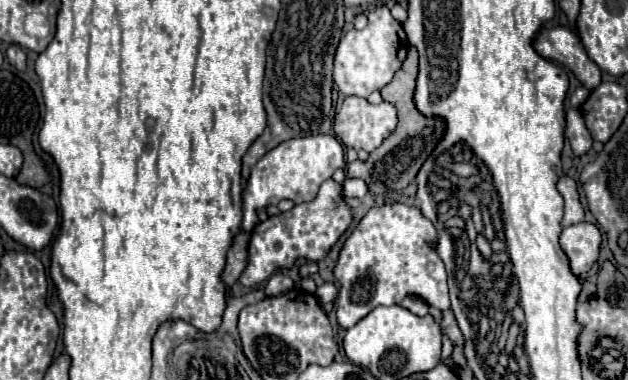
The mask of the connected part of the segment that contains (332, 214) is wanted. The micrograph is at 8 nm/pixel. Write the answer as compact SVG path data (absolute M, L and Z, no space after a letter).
M327 179L321 185L321 189L313 201L299 203L291 211L269 217L267 221L259 223L251 231L251 241L247 247L249 261L247 261L239 281L245 287L255 287L255 285L267 281L281 267L293 267L293 263L297 259L307 259L313 263L323 261L329 255L331 247L347 231L351 221L353 221L353 211L343 201L341 185L333 179Z

